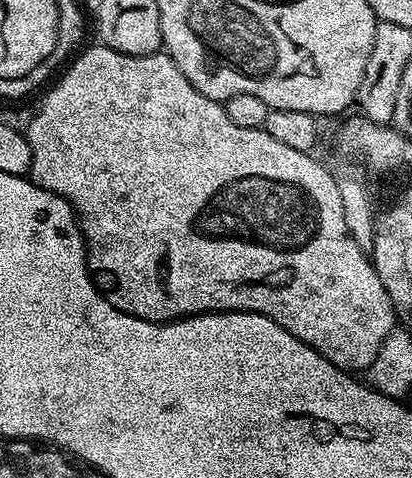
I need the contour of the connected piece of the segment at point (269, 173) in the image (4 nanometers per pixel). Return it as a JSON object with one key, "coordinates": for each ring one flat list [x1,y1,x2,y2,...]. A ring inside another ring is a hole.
{"coordinates":[[104,44,96,45,97,46,91,47,90,50,82,49,80,51,82,54,79,55,80,53,78,53,76,57,68,63,67,69,69,68,69,71,46,92,45,99,42,100,41,106,38,105,36,107,36,114,27,131,27,137,29,139,29,147,31,148,31,164,29,165,31,181,37,186,43,187,45,190,55,192,60,198,67,200,71,204,73,213,76,214,77,221,81,227,81,236,87,251,89,273,93,275,93,283,97,285,97,290,115,308,119,308,119,312,130,314,136,318,142,318,148,322,172,322,178,318,188,318,194,314,211,314,227,310,243,310,247,314,262,314,271,319,275,324,282,326,288,334,298,338,304,346,318,350,318,352,320,352,332,366,337,367,338,370,346,372,357,372,353,370,361,370,361,372,368,371,370,364,375,360,375,356,379,356,379,348,383,344,383,340,387,340,387,336,395,328,395,315,393,313,391,300,387,296,387,288,383,288,383,284,375,272,372,261,367,257,366,251,361,250,359,244,355,244,355,240,347,228,347,223,343,220,343,199,339,197,339,188,337,187,335,174,332,174,323,163,316,162,316,160,313,159,314,155,312,153,304,154,303,152,295,152,295,148,287,148,281,141,275,140,270,136,263,128,260,130,238,128,238,126,227,117,224,105,215,100,211,100,207,96,203,96,203,92,199,92,199,88,195,88,195,84,191,84,191,80,187,80,187,76,183,76,183,72,179,72,179,68,169,59,168,54,158,52,156,54,148,54,147,56,127,56,123,52,115,52,112,48]]}

